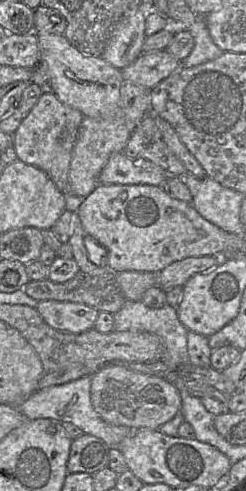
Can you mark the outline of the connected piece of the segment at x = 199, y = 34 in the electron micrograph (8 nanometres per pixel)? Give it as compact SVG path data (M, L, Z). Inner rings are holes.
M198 16L198 20L186 31L193 36L195 45L190 55L181 62L183 66L192 68L222 55L223 51L214 43L202 16Z

